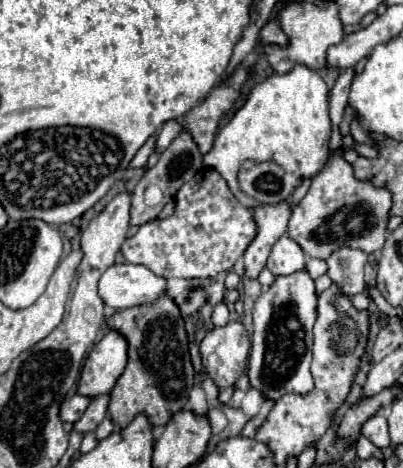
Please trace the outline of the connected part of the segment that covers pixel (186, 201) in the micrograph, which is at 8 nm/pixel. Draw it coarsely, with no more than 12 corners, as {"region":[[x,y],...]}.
{"region":[[211,168],[121,246],[161,278],[211,278],[255,238]]}

